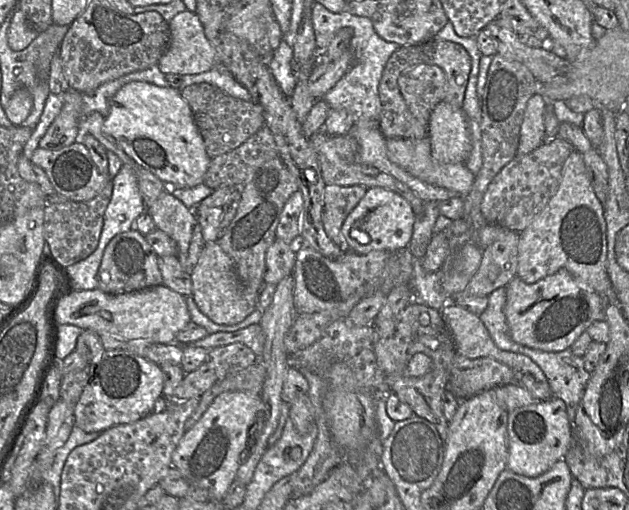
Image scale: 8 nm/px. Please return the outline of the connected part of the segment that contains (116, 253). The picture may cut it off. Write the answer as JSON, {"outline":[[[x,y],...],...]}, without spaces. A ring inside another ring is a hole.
{"outline":[[[130,229],[116,235],[106,246],[97,273],[98,289],[108,294],[124,294],[162,285],[158,256],[152,251],[145,235]]]}

